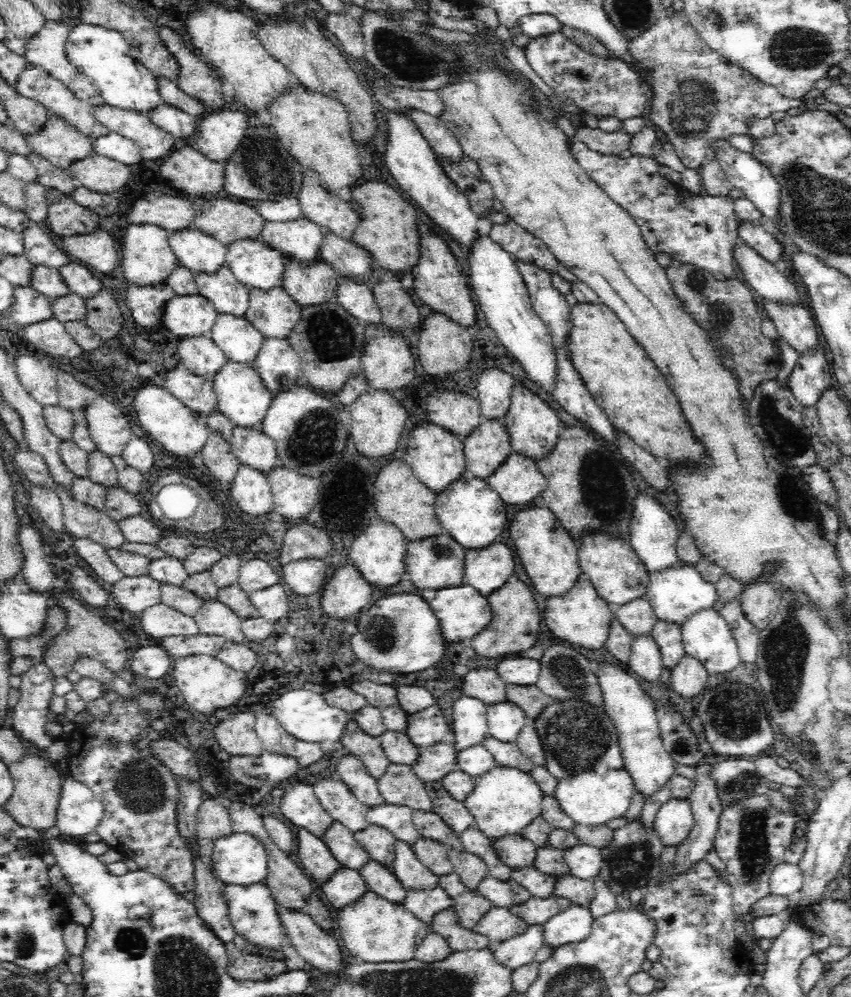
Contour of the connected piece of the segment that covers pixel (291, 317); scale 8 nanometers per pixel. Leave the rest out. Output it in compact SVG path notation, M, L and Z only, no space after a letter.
M282 285L274 288L250 288L246 320L267 337L288 337L301 316L302 306Z

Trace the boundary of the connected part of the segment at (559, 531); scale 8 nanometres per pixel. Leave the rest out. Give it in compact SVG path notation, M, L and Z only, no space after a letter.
M526 508L520 510L510 522L510 538L516 546L518 556L522 558L522 566L530 577L530 582L538 594L544 598L558 596L567 592L575 581L583 574L579 566L578 542L570 537L548 508Z

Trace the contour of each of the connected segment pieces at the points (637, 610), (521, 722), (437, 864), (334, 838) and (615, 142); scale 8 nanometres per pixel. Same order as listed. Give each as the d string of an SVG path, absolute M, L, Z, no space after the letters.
M644 596L615 607L615 616L632 639L651 636L655 617L651 602Z
M496 701L487 705L489 735L500 742L516 742L520 730L532 724L526 713L510 701Z
M420 837L414 842L412 848L418 860L434 874L442 876L447 873L455 872L448 856L447 845Z
M333 821L322 837L342 867L360 870L371 859L354 838L354 833L341 822Z
M584 125L577 126L576 133L571 138L573 141L582 141L587 144L588 149L594 152L604 153L607 156L620 156L623 151L631 147L632 134L627 133L624 128L615 132L605 132Z

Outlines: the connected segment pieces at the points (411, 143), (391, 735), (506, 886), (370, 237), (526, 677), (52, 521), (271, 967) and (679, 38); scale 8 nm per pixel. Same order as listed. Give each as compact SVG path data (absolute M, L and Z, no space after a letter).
M394 109L388 111L388 146L384 160L390 174L400 184L400 190L404 190L436 226L440 226L462 246L462 250L466 250L471 238L478 233L480 217L472 211L468 197L460 192L458 185L450 180L449 176L446 176L438 156L413 119L408 114L394 112Z
M387 730L379 739L391 763L413 765L417 761L420 748L412 744L406 732Z
M490 876L484 878L476 890L498 908L522 904L531 896L529 890L515 880L498 880Z
M364 182L351 189L351 207L359 214L353 240L373 256L373 266L392 269L394 272L411 271L411 266L419 260L418 218L416 208L402 200L392 186L386 182Z
M522 654L502 657L497 666L498 674L507 684L536 684L539 674L539 660L523 657Z
M31 484L30 494L31 503L34 509L40 513L39 519L48 524L54 532L65 533L65 524L63 523L63 505L60 498L56 496L55 491L50 491L47 486L36 486Z
M236 953L228 970L230 977L236 977L238 981L258 981L284 973L286 971L284 965L286 960L278 960L258 953Z
M675 11L672 16L662 16L651 28L630 41L630 50L638 62L652 69L653 76L644 83L650 96L647 118L662 129L668 142L674 147L678 159L692 170L708 162L706 156L710 151L709 142L712 139L725 137L728 140L732 134L751 136L750 126L756 120L768 118L774 112L787 111L801 104L800 99L781 96L774 86L762 83L755 79L751 72L714 53L691 27L683 11Z

